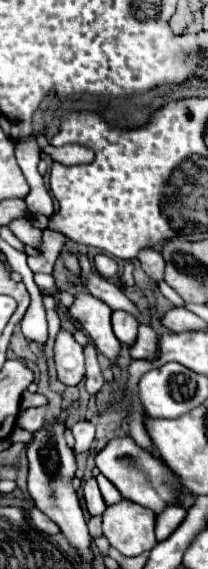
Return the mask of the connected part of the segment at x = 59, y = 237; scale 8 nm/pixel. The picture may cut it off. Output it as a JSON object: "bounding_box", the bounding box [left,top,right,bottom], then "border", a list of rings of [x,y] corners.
{"bounding_box":[28,230,67,274],"border":[[[44,230],[42,242],[36,248],[38,256],[28,256],[28,266],[32,272],[46,272],[50,274],[54,269],[54,262],[59,256],[60,250],[67,241],[66,236],[53,230]]]}

